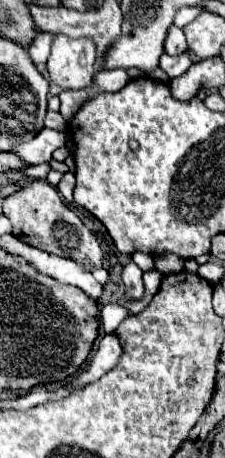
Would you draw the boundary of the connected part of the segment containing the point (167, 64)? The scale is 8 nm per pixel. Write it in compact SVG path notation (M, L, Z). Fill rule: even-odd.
M164 53L164 55L160 57L160 69L162 69L170 79L180 77L182 73L186 73L190 65L192 65L192 59L190 59L188 53L176 55L176 57L170 57L168 53Z

